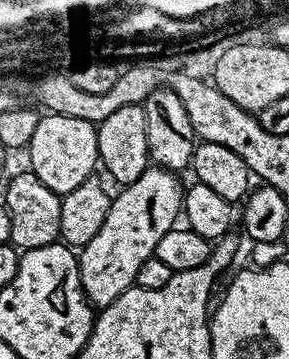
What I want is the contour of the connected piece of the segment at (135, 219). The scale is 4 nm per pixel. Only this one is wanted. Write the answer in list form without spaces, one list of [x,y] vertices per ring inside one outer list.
[[[150,165],[136,181],[125,184],[119,195],[110,200],[108,217],[100,225],[100,233],[92,237],[78,255],[78,272],[82,278],[82,290],[95,308],[112,305],[120,293],[135,286],[140,265],[154,258],[160,237],[168,233],[179,222],[184,198],[183,184],[178,184],[179,176],[165,167]]]

